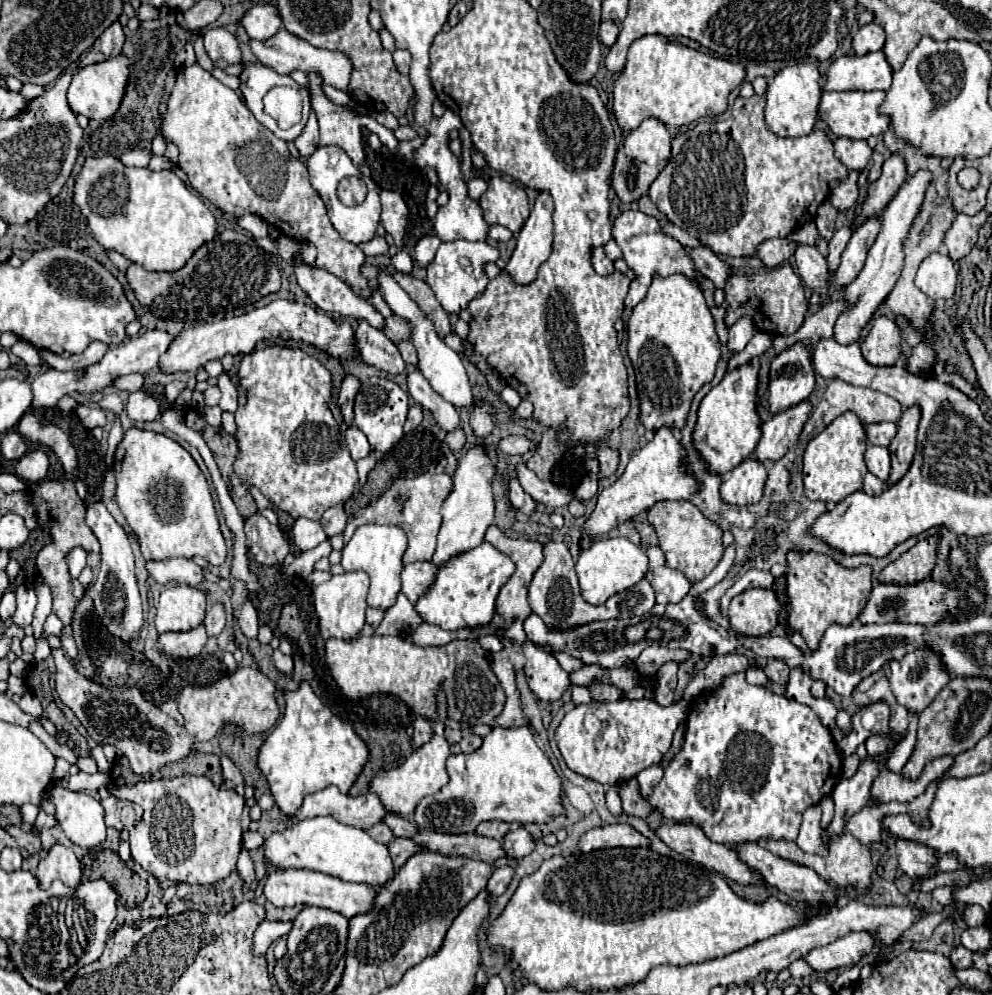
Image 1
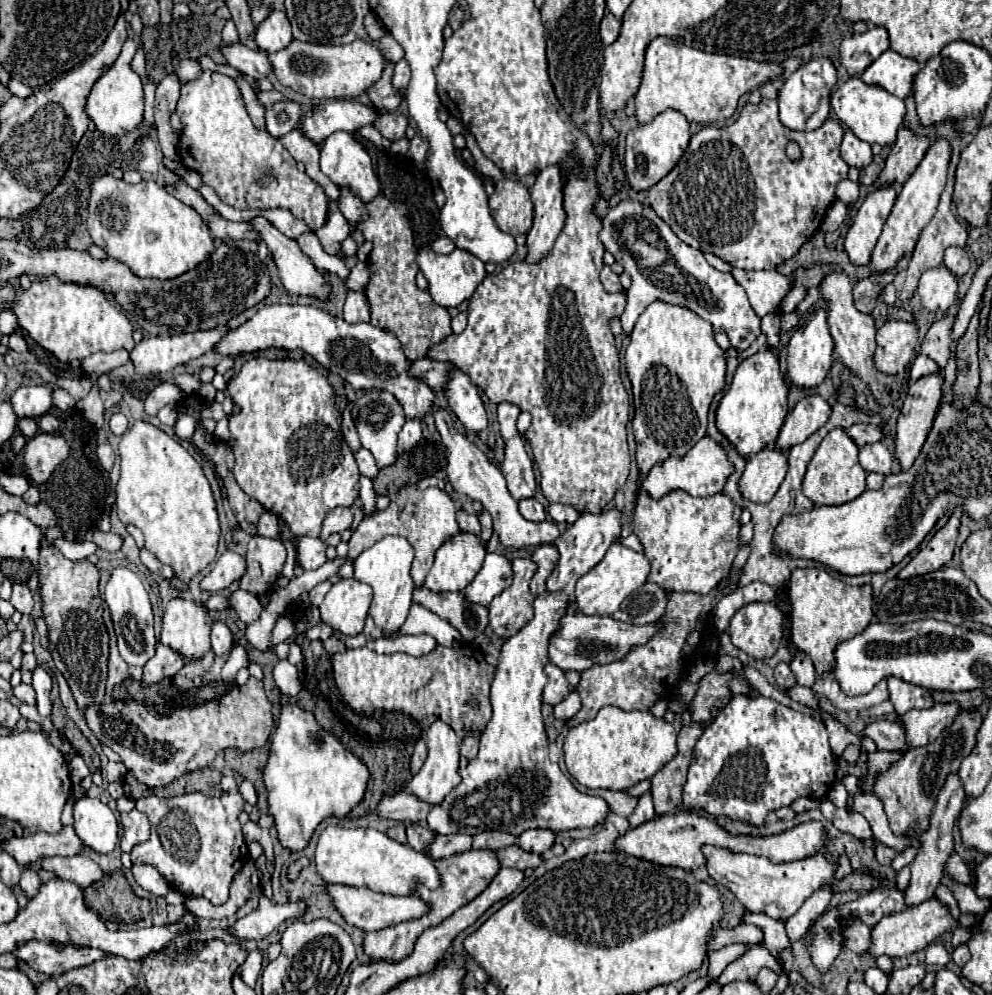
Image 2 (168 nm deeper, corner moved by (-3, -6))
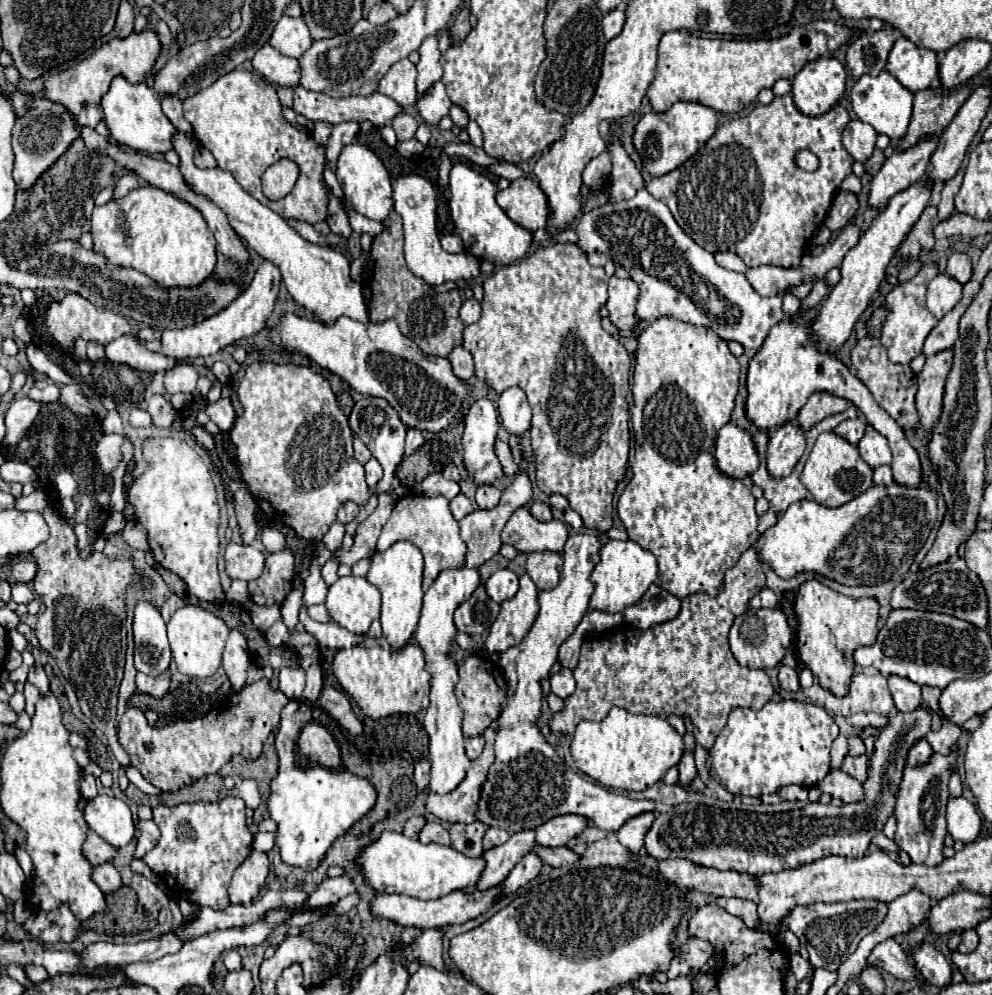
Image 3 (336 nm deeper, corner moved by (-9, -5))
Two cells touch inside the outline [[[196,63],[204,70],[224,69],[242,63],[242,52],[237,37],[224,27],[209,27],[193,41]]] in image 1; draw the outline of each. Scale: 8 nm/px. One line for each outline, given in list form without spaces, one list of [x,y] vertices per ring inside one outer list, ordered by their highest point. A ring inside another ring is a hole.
[[[209,27],[203,32],[203,43],[207,56],[215,68],[224,69],[228,65],[242,63],[242,52],[237,37],[224,27]]]
[[[200,33],[195,37],[193,41],[193,47],[195,50],[195,59],[196,63],[199,66],[202,66],[204,70],[215,70],[215,65],[212,62],[212,59],[210,59],[209,56],[207,56],[206,49],[203,43],[203,35]]]

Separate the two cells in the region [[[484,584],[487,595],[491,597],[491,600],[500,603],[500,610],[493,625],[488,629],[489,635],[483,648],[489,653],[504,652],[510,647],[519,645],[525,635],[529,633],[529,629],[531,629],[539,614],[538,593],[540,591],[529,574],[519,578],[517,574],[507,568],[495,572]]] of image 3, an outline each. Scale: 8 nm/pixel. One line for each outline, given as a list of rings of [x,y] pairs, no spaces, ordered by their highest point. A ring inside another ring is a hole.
[[[501,569],[495,572],[485,584],[487,595],[496,603],[503,603],[517,593],[520,586],[520,578],[509,569]]]
[[[529,574],[521,576],[517,593],[500,603],[497,618],[488,629],[484,650],[504,652],[523,641],[539,614],[538,593],[540,591]]]

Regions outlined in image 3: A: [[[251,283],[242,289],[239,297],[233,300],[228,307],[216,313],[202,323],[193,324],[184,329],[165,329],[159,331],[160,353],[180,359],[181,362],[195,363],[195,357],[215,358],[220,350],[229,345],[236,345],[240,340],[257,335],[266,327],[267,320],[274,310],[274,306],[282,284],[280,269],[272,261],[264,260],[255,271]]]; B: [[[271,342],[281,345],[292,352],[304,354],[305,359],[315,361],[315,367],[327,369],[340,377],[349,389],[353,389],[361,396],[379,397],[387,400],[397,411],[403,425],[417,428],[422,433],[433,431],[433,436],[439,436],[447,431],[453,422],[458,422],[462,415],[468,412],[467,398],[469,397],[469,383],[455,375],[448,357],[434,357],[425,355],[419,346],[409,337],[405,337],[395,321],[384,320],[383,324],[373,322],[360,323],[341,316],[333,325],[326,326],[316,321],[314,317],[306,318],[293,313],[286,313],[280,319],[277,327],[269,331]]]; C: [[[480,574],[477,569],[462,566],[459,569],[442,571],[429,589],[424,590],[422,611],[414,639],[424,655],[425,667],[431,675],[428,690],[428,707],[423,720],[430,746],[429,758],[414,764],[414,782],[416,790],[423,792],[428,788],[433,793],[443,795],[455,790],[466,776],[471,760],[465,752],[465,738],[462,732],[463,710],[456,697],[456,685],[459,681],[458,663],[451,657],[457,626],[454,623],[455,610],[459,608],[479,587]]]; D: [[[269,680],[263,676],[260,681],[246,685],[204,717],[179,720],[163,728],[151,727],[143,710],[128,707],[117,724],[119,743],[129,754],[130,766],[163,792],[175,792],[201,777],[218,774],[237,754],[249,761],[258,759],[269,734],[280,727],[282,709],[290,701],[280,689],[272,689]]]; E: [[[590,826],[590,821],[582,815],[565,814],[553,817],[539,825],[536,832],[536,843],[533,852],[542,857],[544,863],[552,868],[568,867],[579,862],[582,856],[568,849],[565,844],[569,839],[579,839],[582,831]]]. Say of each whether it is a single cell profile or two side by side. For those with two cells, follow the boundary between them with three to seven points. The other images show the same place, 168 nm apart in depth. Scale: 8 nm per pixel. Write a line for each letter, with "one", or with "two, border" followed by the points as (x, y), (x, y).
A: one
B: one
C: two, border (428, 758), (429, 773), (428, 787)
D: one
E: two, border (538, 844), (549, 847), (564, 846)

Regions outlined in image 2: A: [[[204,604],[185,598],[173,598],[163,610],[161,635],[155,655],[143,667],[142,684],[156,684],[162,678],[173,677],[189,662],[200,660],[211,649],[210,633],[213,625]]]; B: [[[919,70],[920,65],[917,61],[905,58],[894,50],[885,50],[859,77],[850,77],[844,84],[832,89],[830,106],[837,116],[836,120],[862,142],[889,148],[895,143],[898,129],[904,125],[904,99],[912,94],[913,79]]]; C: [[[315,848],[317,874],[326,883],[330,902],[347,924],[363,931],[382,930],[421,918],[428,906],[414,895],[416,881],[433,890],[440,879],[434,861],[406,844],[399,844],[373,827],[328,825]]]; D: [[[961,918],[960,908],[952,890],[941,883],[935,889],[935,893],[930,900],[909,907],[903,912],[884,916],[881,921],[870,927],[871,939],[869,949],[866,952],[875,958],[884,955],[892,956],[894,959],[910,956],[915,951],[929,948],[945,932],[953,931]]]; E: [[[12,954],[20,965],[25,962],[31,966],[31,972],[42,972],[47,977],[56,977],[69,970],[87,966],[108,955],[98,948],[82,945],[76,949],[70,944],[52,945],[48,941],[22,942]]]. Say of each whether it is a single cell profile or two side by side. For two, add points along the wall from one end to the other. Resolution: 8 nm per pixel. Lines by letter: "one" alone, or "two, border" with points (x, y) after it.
A: two, border (159, 642), (172, 647), (191, 660)
B: two, border (857, 77), (866, 84), (878, 85), (882, 89), (886, 89), (903, 99)
C: two, border (326, 883), (354, 886), (365, 885), (383, 893), (402, 896), (413, 895)
D: two, border (933, 897), (946, 909), (959, 920)
E: one

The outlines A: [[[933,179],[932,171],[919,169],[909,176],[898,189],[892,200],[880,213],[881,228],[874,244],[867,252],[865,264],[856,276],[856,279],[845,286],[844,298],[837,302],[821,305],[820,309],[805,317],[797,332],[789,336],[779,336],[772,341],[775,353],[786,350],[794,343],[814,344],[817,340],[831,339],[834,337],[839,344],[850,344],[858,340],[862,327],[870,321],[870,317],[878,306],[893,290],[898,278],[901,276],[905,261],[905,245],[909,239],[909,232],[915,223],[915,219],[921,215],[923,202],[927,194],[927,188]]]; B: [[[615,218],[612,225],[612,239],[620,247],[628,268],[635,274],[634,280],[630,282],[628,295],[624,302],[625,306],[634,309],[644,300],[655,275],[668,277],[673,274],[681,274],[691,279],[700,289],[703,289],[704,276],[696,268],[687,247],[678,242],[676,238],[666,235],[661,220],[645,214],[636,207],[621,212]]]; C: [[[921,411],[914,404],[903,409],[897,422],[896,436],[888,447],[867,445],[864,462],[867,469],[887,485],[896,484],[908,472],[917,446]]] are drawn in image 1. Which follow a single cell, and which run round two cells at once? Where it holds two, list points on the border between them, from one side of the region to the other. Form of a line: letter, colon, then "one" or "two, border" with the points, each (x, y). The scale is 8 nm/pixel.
A: two, border (844, 297), (848, 302), (847, 308), (835, 321), (833, 336)
B: one
C: two, border (888, 447), (890, 470), (887, 481)

